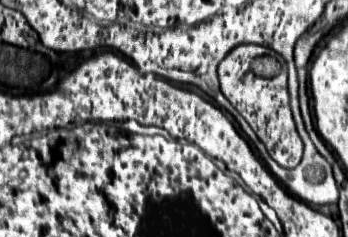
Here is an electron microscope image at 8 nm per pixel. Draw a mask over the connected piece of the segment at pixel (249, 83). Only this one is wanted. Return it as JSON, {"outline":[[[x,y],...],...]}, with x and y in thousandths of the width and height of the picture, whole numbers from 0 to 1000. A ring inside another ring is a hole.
{"outline":[[[736,186],[678,194],[632,262],[626,329],[632,329],[638,397],[701,489],[701,506],[724,532],[736,574],[759,599],[782,675],[793,675],[810,709],[845,709],[862,692],[862,667],[868,667],[868,591],[862,591],[862,574],[851,557],[848,515],[839,506],[825,295],[813,287],[807,308],[784,329],[747,329],[747,321],[724,312],[724,295],[718,295],[724,245],[779,224],[819,278],[816,249],[779,203]]]}

